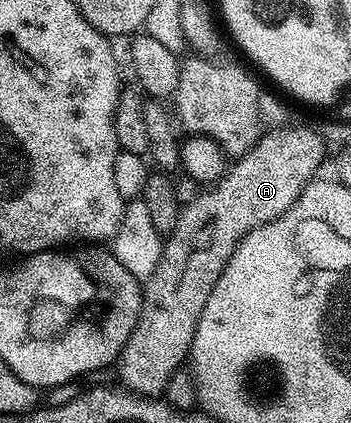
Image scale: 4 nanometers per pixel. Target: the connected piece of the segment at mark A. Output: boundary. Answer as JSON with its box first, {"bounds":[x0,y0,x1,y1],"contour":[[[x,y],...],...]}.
{"bounds":[119,125,327,396],"contour":[[[293,125],[266,129],[260,140],[225,170],[220,181],[206,189],[209,190],[206,194],[205,191],[198,193],[195,200],[182,205],[175,228],[164,239],[155,270],[149,278],[144,279],[139,320],[121,350],[119,382],[126,390],[150,396],[164,395],[173,373],[182,369],[184,362],[181,361],[190,357],[199,316],[203,316],[207,299],[211,297],[215,284],[219,284],[219,276],[223,276],[223,268],[227,268],[227,260],[231,260],[235,248],[246,236],[255,232],[255,228],[286,214],[306,184],[314,181],[318,173],[316,170],[327,155],[326,144],[316,129],[313,131],[309,126]]]}

